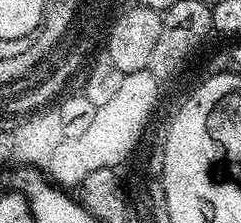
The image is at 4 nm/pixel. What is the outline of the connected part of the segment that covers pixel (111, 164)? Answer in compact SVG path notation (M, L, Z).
M124 73L120 89L104 106L97 108L92 125L79 138L70 139L62 147L59 160L52 163L50 177L52 181L63 188L78 187L81 181L94 170L117 168L126 159L130 159L131 140L135 140L139 132L139 124L143 122L151 102L155 96L153 80L147 74Z

